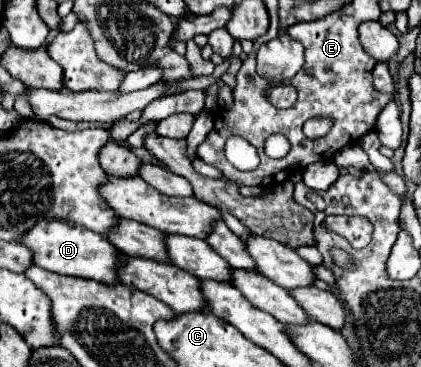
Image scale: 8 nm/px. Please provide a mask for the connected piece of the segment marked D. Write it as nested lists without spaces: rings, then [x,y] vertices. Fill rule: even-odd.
[[[38,220],[36,226],[32,226],[24,236],[20,236],[20,244],[28,246],[34,264],[40,268],[46,268],[56,274],[68,274],[68,276],[80,276],[80,278],[92,278],[104,284],[118,282],[116,278],[116,264],[118,264],[118,250],[104,238],[102,234],[96,234],[92,230],[72,226],[64,220]]]

